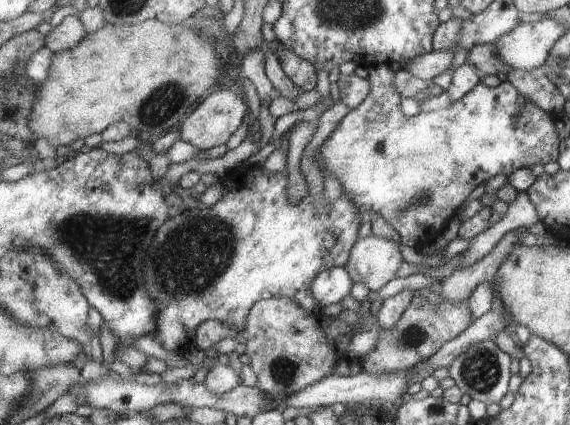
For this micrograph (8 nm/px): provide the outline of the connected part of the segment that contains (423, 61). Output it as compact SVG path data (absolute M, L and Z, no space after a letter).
M444 49L415 57L404 70L414 77L429 82L446 73L452 67L452 63L454 63L454 53L451 49Z

